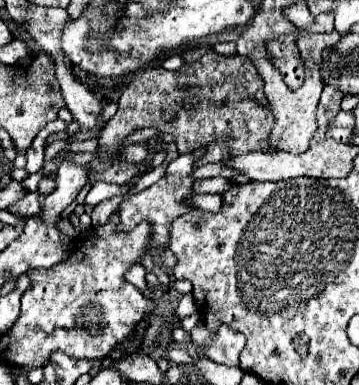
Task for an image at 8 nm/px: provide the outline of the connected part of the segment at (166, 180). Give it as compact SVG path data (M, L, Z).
M198 149L190 155L180 155L178 159L174 159L168 167L166 167L166 175L156 181L154 185L150 185L148 189L128 197L122 205L120 205L120 225L118 229L122 231L130 231L134 229L138 223L148 221L152 223L154 231L152 231L152 241L150 247L166 247L168 245L168 237L170 237L170 229L172 229L172 221L184 213L192 211L192 205L188 203L188 197L194 195L194 177L192 171L196 169L196 161L200 157L206 155L206 149Z

